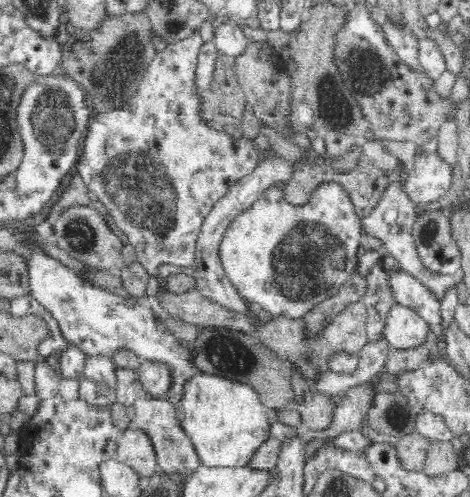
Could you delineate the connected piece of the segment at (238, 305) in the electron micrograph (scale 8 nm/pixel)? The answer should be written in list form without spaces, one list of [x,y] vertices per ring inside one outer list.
[[[267,156],[263,162],[258,162],[252,172],[242,179],[236,180],[230,186],[230,189],[211,206],[211,210],[208,214],[203,217],[196,244],[195,262],[186,268],[172,264],[160,264],[157,268],[157,277],[163,282],[170,274],[179,274],[182,272],[185,275],[189,275],[189,277],[195,281],[195,290],[200,295],[223,305],[225,308],[237,314],[250,316],[250,318],[254,318],[254,320],[259,320],[257,314],[249,308],[247,301],[243,299],[238,293],[238,290],[225,275],[225,271],[219,260],[218,248],[223,236],[223,231],[233,218],[239,215],[242,210],[249,208],[257,198],[259,198],[265,190],[269,190],[273,184],[277,186],[277,184],[286,183],[291,176],[293,176],[293,172],[295,172],[294,165],[295,163],[287,162],[287,160],[283,160],[283,158],[271,156]]]

